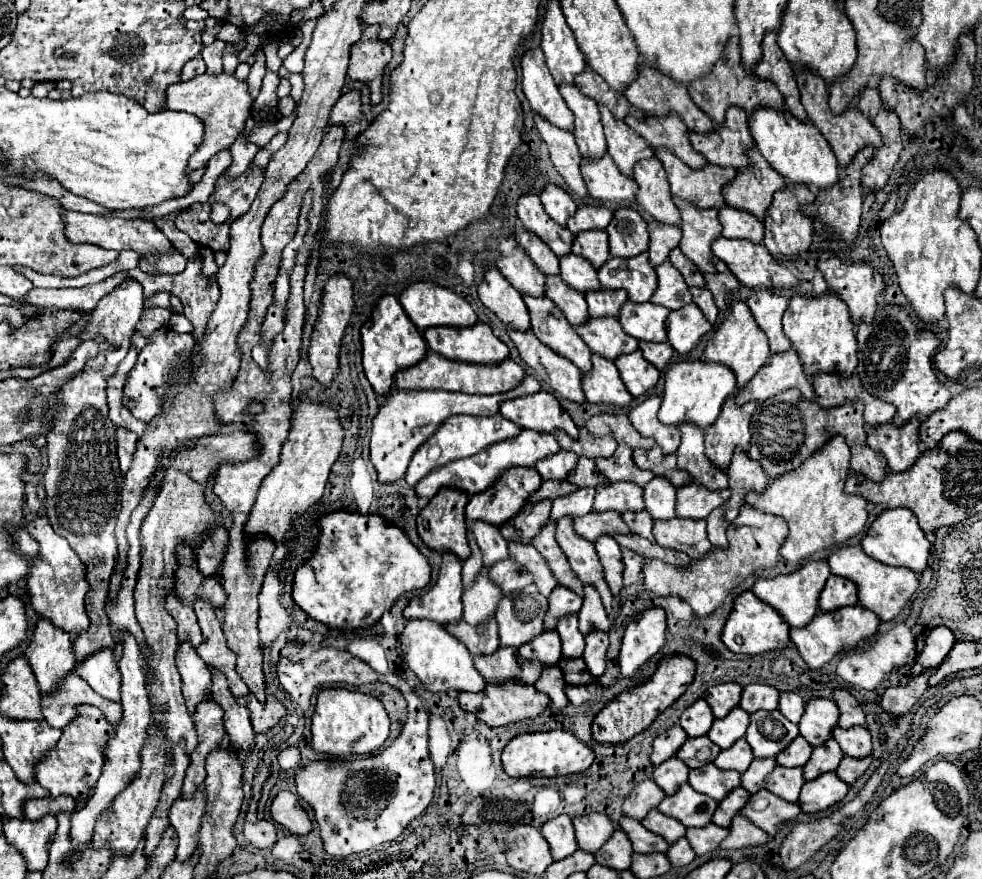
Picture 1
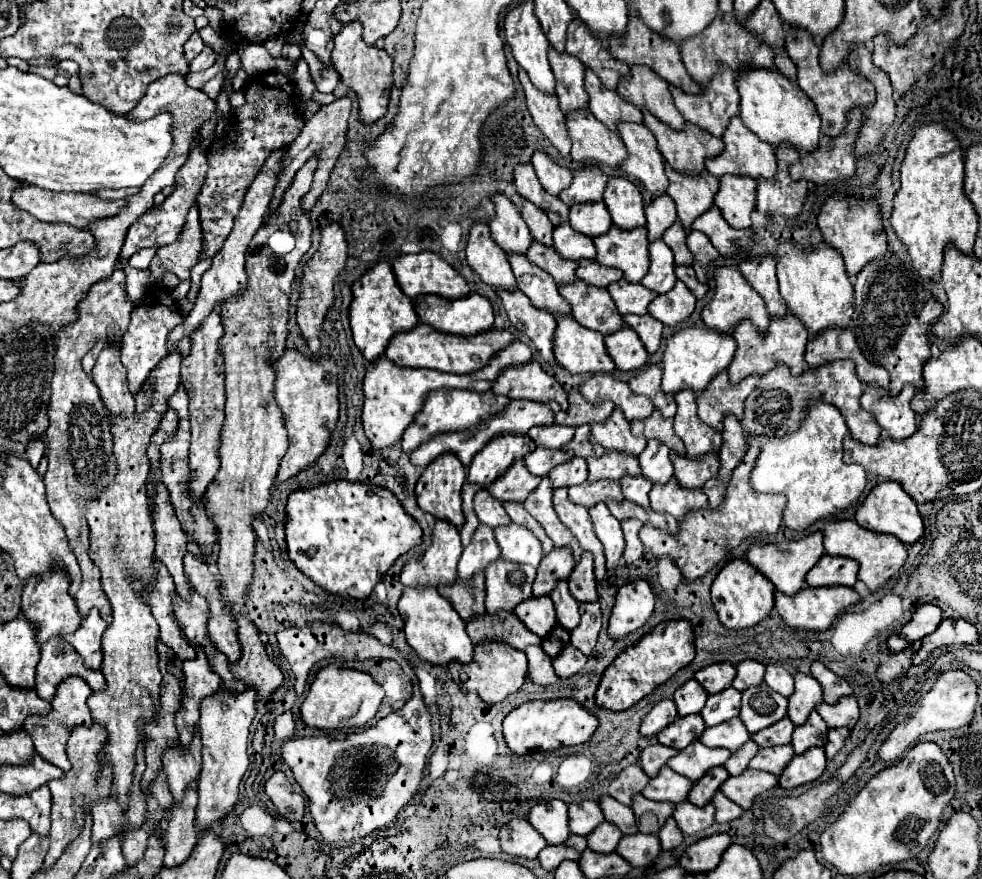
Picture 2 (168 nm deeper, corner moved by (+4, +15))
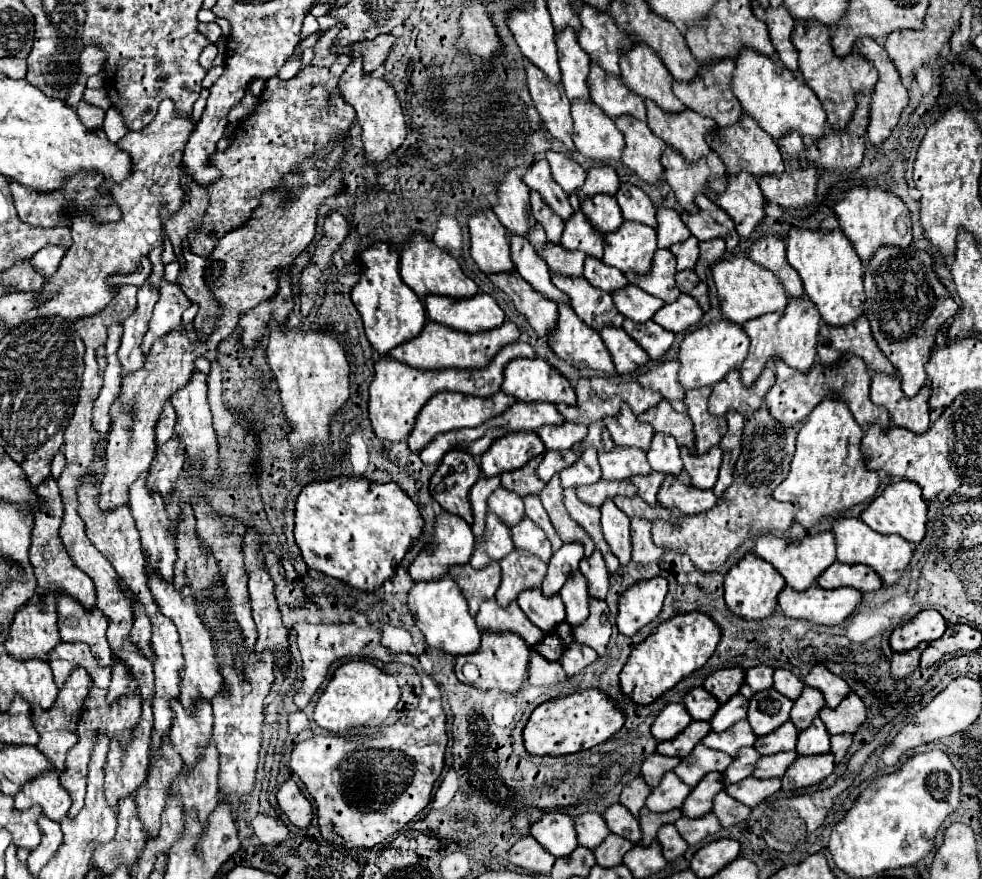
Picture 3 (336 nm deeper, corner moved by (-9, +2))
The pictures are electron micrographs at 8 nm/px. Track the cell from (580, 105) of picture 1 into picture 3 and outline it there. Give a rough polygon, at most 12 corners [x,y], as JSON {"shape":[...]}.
{"shape":[[565,28],[555,36],[561,80],[569,100],[589,100],[591,58],[577,34]]}

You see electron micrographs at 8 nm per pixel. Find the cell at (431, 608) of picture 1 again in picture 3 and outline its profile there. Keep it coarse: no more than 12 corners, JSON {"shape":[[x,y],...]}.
{"shape":[[449,512],[435,518],[435,546],[409,564],[415,582],[467,564],[475,536]]}

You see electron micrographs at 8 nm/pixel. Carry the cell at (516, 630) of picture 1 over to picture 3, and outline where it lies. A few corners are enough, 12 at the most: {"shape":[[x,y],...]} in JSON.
{"shape":[[515,548],[499,564],[495,600],[507,606],[527,588],[541,588],[547,564]]}

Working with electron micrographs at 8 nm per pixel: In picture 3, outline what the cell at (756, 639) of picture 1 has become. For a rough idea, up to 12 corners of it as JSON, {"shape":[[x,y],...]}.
{"shape":[[747,552],[725,576],[733,614],[773,614],[783,576]]}

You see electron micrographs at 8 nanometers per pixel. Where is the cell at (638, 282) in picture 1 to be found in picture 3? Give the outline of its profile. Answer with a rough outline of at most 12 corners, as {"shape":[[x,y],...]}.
{"shape":[[623,222],[605,234],[607,266],[647,274],[657,250],[651,226]]}

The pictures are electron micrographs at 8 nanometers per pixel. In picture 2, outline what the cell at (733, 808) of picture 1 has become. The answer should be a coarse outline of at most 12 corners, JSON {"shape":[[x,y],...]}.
{"shape":[[724,767],[694,783],[688,801],[704,807],[730,777]]}

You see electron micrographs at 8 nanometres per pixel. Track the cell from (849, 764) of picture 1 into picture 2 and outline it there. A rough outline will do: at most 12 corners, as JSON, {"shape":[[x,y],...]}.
{"shape":[[830,729],[826,759],[844,747],[850,729]]}

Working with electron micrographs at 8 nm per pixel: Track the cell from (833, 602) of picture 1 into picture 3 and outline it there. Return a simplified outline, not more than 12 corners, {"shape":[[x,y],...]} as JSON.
{"shape":[[833,562],[819,578],[821,588],[851,586],[873,592],[883,580],[865,564]]}

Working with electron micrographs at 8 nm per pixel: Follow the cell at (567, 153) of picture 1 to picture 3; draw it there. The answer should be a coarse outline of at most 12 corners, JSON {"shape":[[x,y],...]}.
{"shape":[[525,60],[527,86],[547,130],[573,150],[561,82]]}

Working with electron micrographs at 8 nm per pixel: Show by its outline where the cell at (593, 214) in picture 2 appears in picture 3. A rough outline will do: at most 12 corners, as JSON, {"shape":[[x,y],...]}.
{"shape":[[597,194],[581,210],[601,232],[623,224],[613,196]]}

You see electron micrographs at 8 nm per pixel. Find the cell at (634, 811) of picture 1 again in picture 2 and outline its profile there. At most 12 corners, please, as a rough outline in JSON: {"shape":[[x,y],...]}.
{"shape":[[640,765],[626,767],[612,783],[608,795],[632,805],[634,793],[648,785]]}

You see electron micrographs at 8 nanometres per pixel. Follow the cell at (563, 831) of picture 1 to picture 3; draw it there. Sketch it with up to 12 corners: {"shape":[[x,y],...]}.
{"shape":[[545,814],[531,834],[555,858],[577,848],[573,820]]}

